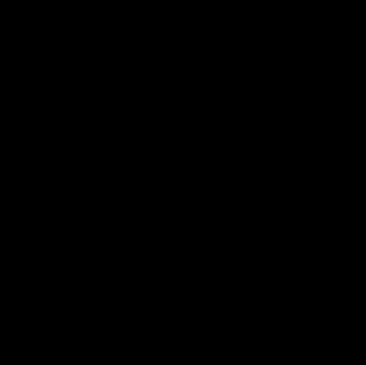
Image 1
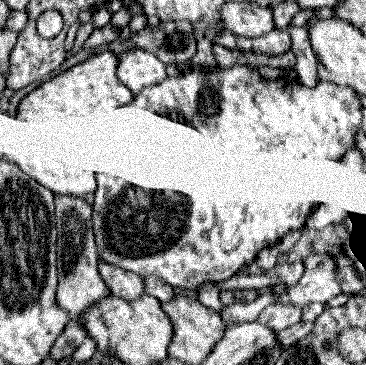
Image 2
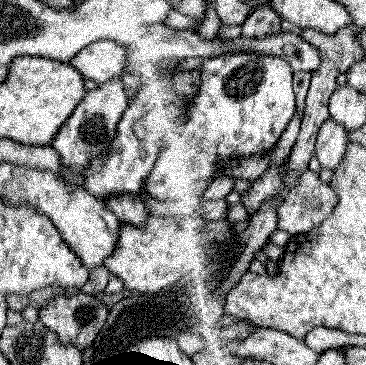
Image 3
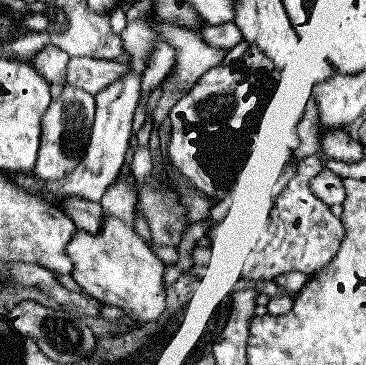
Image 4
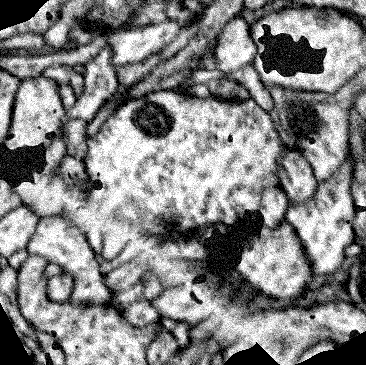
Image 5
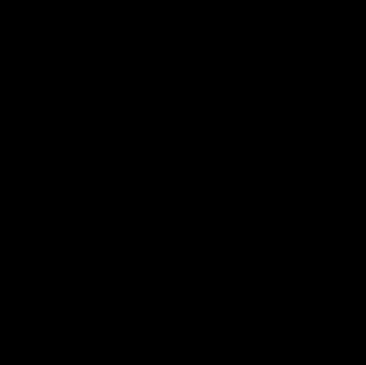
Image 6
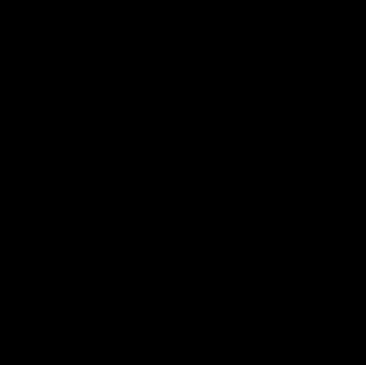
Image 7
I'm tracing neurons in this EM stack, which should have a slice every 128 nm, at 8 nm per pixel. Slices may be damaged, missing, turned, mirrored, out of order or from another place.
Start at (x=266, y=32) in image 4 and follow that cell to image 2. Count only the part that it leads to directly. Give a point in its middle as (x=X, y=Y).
(x=347, y=58)

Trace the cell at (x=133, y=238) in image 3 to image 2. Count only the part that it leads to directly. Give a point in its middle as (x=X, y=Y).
(x=196, y=326)

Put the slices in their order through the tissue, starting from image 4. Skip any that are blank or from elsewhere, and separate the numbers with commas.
4, 3, 5, 2

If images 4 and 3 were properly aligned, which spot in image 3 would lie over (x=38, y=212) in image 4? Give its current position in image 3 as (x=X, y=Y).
(x=53, y=185)

